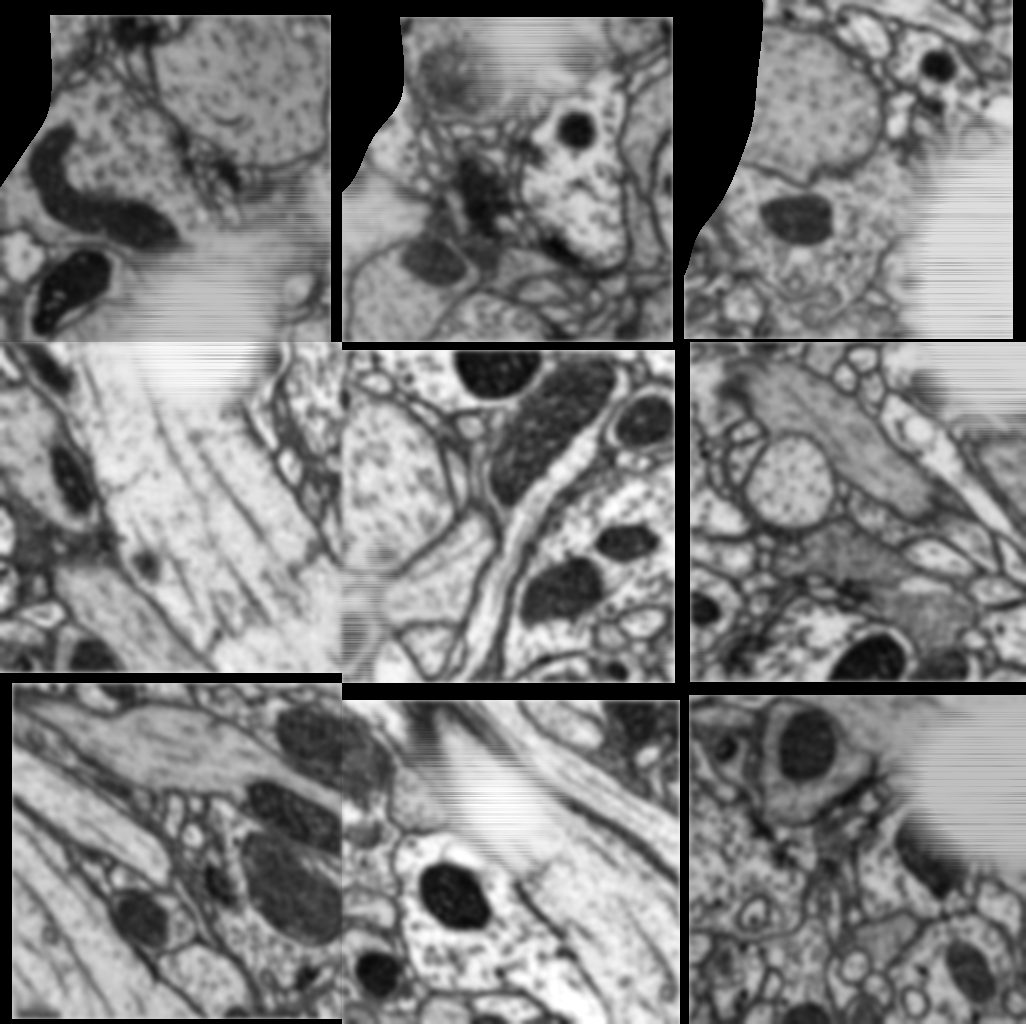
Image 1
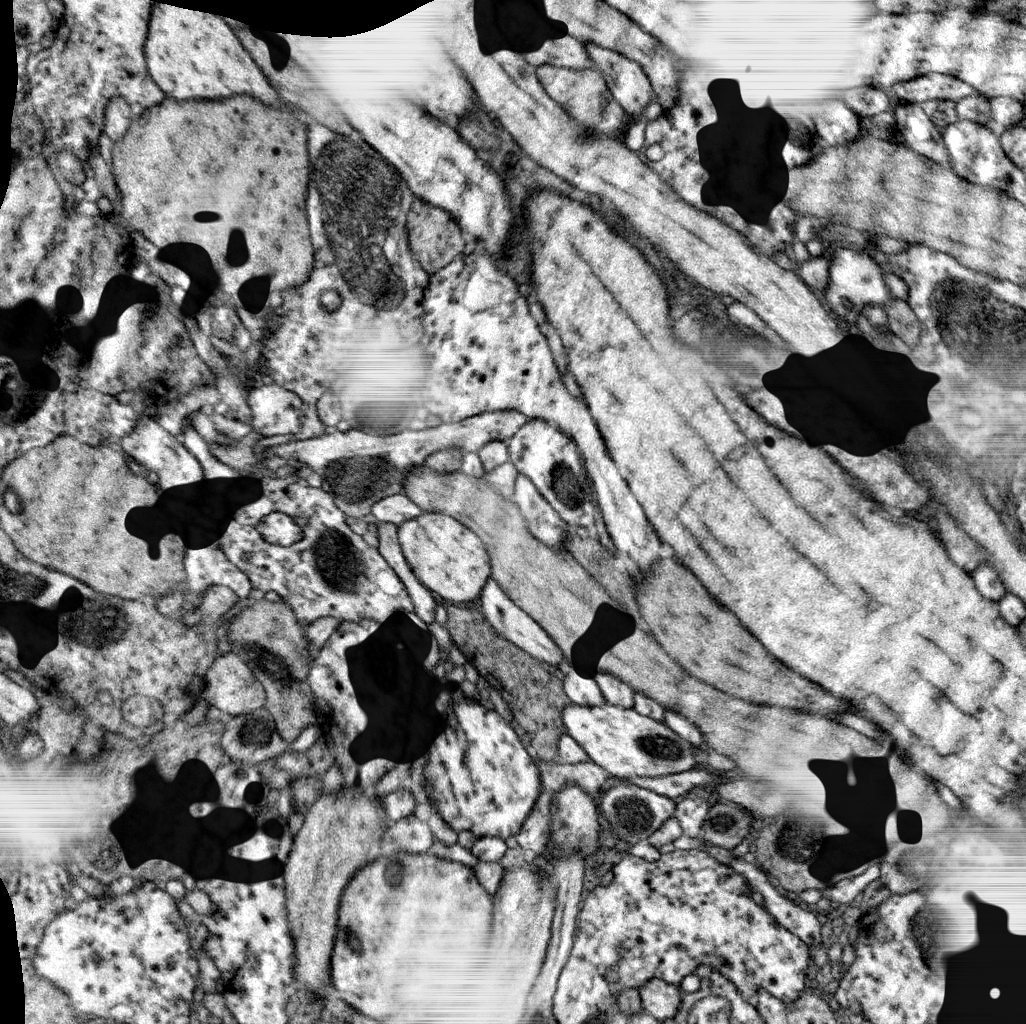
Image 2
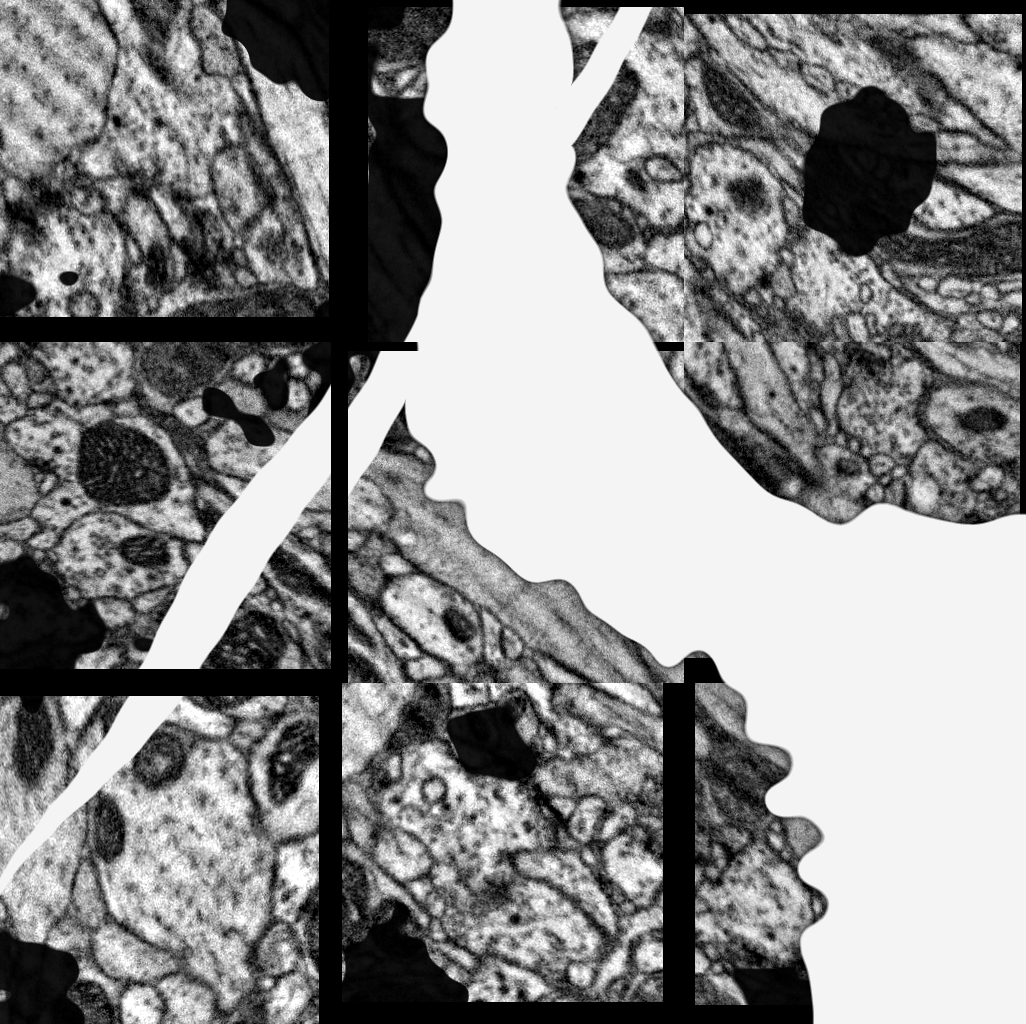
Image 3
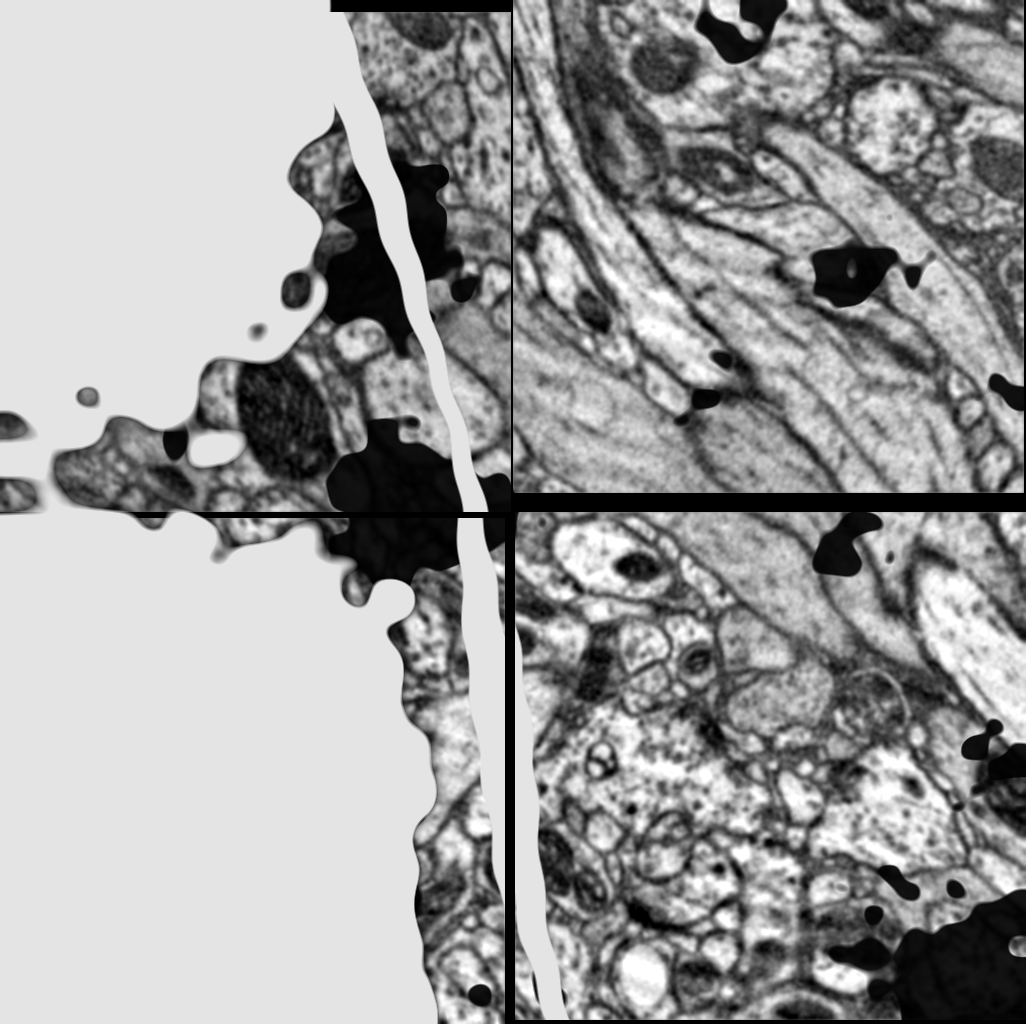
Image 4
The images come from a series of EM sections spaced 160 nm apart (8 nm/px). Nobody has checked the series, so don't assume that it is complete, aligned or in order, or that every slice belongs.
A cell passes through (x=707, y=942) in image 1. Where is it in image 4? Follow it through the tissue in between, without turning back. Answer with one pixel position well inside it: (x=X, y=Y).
(x=601, y=832)

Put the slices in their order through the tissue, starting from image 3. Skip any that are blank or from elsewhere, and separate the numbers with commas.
3, 4, 2, 1

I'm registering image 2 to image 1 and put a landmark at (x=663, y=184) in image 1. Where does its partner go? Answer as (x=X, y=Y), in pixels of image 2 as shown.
(x=339, y=932)

